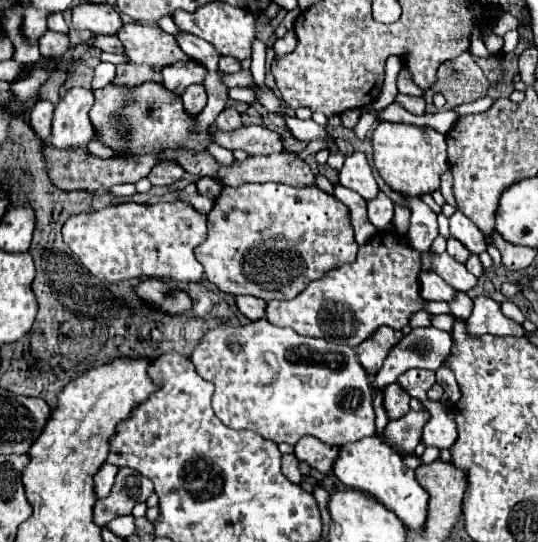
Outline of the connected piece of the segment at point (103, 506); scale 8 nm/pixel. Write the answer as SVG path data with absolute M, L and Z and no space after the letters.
M118 468L112 492L108 498L98 500L94 506L94 522L98 526L106 526L110 520L118 516L126 516L140 502L146 502L154 492L152 482L132 468Z

